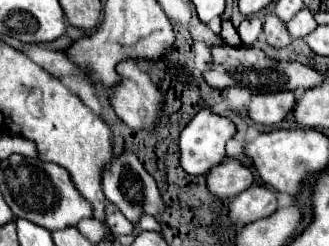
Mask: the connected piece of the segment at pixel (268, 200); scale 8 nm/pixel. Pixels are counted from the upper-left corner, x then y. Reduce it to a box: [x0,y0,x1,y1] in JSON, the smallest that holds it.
[230,185,276,225]

